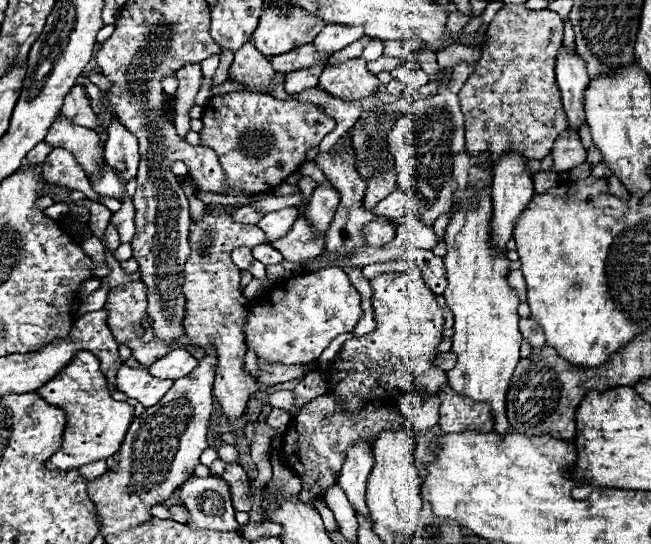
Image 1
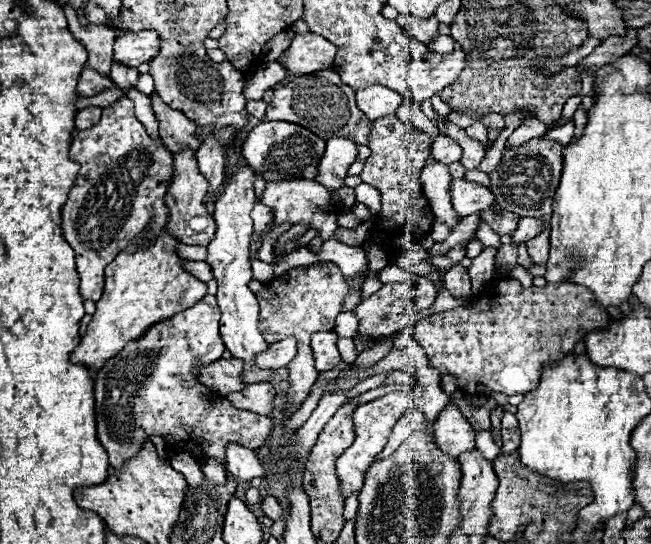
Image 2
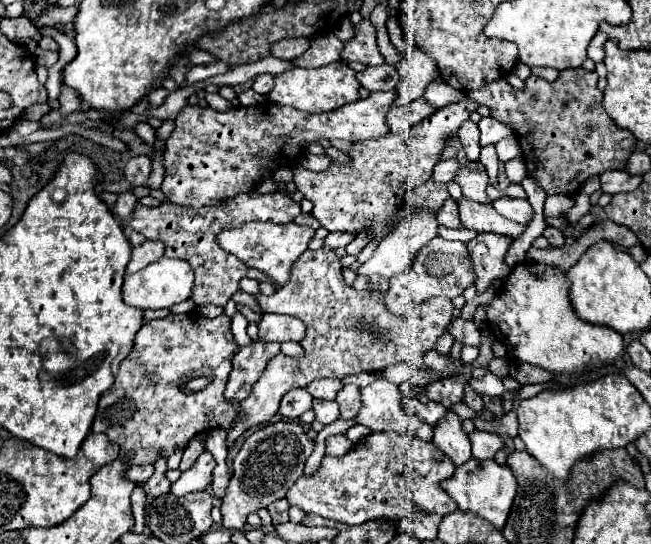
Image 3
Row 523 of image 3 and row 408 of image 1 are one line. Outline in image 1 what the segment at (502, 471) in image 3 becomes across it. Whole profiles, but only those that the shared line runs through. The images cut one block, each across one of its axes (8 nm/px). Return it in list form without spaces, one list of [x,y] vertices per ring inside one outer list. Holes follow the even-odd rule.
[[[466,152],[454,160],[454,180],[458,188],[454,192],[454,202],[466,202],[472,198],[472,186],[482,180],[488,188],[474,194],[478,206],[476,210],[456,210],[446,228],[446,246],[448,254],[444,256],[448,286],[444,290],[444,298],[448,308],[454,312],[454,336],[452,336],[452,352],[458,354],[456,366],[448,372],[450,388],[466,396],[474,402],[484,402],[492,408],[494,416],[494,432],[506,436],[510,432],[510,424],[506,420],[506,392],[510,388],[510,380],[514,376],[514,368],[520,360],[520,344],[522,334],[518,330],[518,298],[516,292],[508,286],[508,270],[510,262],[504,254],[496,254],[488,244],[488,222],[490,222],[490,182],[492,172],[482,170],[480,164],[486,158],[470,160]]]

